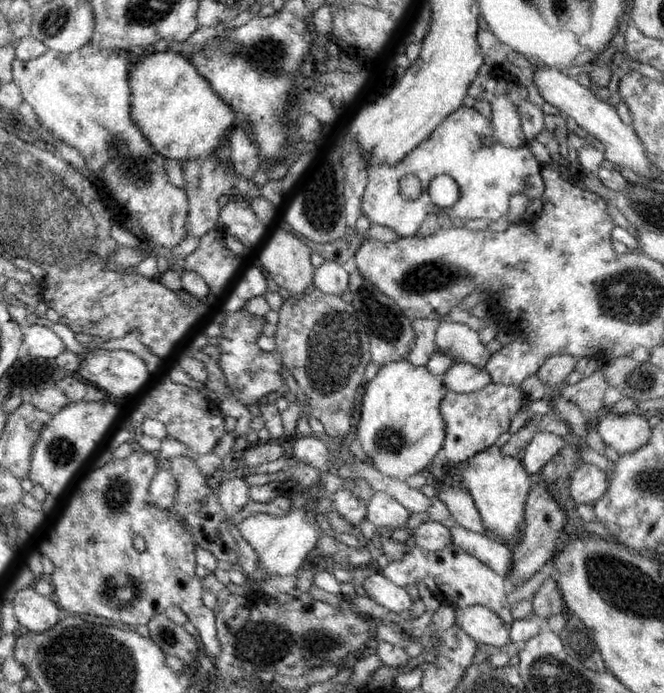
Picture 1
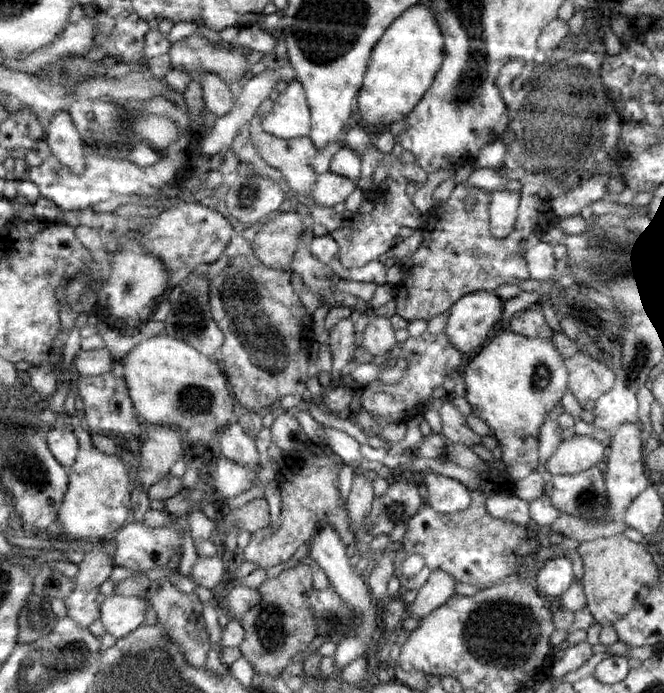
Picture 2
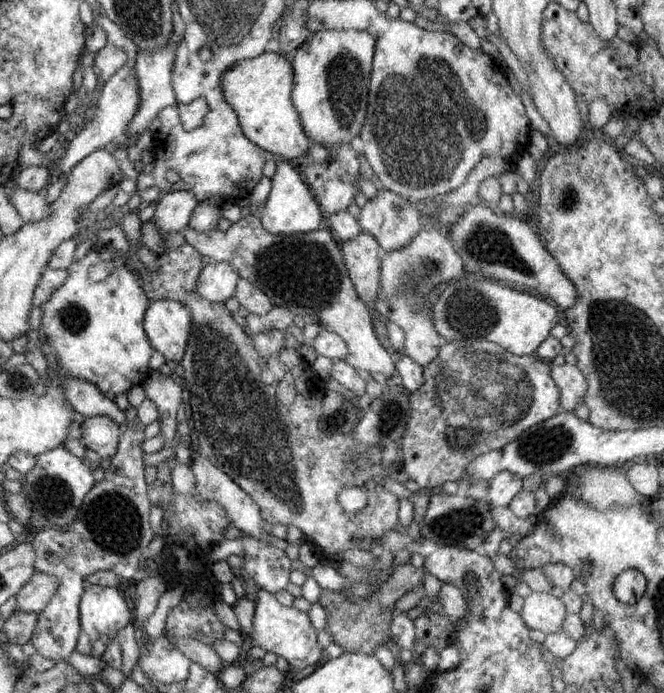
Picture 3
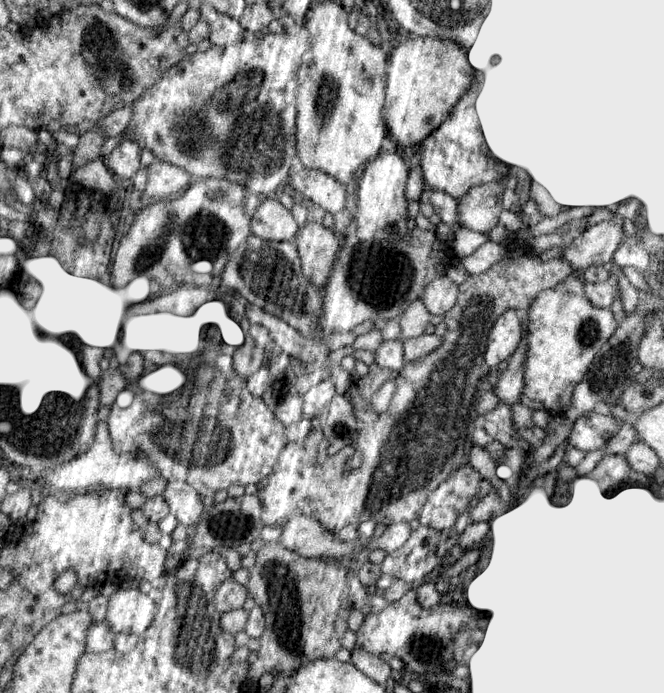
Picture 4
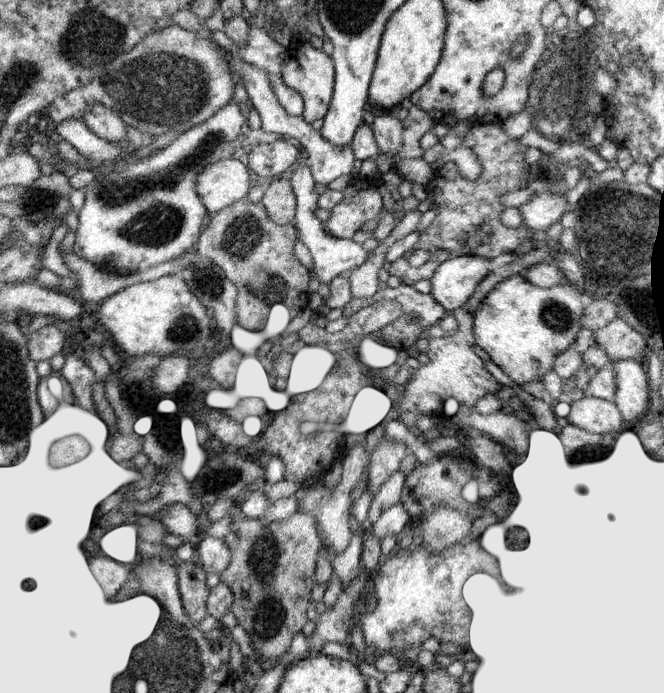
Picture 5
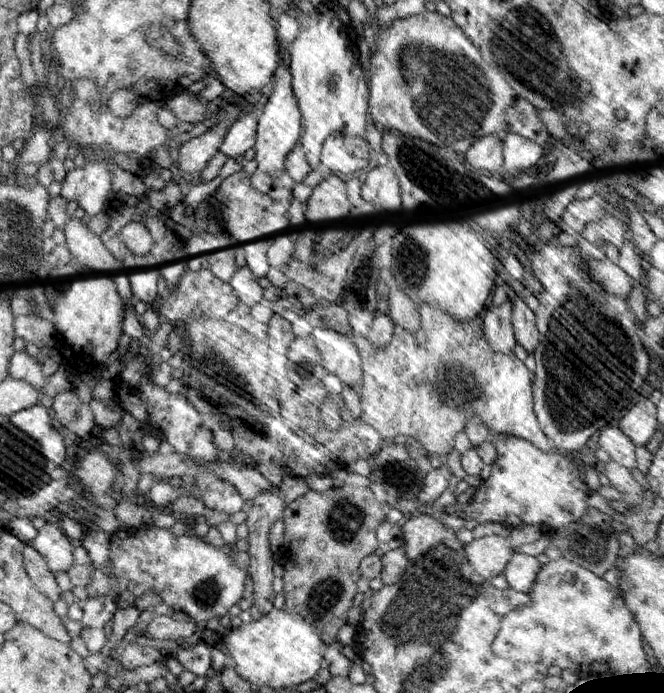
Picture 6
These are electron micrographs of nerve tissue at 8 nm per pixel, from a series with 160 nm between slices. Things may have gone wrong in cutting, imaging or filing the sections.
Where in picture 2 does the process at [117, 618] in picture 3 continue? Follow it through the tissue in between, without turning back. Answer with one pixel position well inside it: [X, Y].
[555, 576]

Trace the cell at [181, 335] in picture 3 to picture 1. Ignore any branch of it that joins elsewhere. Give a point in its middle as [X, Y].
[116, 370]

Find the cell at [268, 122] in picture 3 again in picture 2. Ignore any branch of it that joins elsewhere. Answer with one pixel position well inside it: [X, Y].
[405, 55]

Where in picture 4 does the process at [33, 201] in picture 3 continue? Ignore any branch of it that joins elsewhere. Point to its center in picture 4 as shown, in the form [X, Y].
[596, 246]

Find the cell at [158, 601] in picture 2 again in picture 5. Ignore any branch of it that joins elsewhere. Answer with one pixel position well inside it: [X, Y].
[192, 580]

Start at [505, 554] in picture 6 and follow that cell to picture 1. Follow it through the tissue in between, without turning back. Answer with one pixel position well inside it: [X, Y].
[482, 625]

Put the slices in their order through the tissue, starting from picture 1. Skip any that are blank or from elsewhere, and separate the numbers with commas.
1, 2, 5, 6, 4, 3

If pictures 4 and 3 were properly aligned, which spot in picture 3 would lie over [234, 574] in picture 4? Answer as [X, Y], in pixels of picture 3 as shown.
[425, 576]

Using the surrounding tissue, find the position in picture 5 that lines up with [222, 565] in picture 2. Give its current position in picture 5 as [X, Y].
[219, 520]

